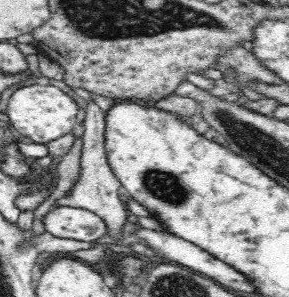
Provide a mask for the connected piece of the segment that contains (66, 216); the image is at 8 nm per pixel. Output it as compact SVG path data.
M56 206L42 218L45 231L62 239L76 241L102 241L106 239L107 227L102 218L76 207Z

